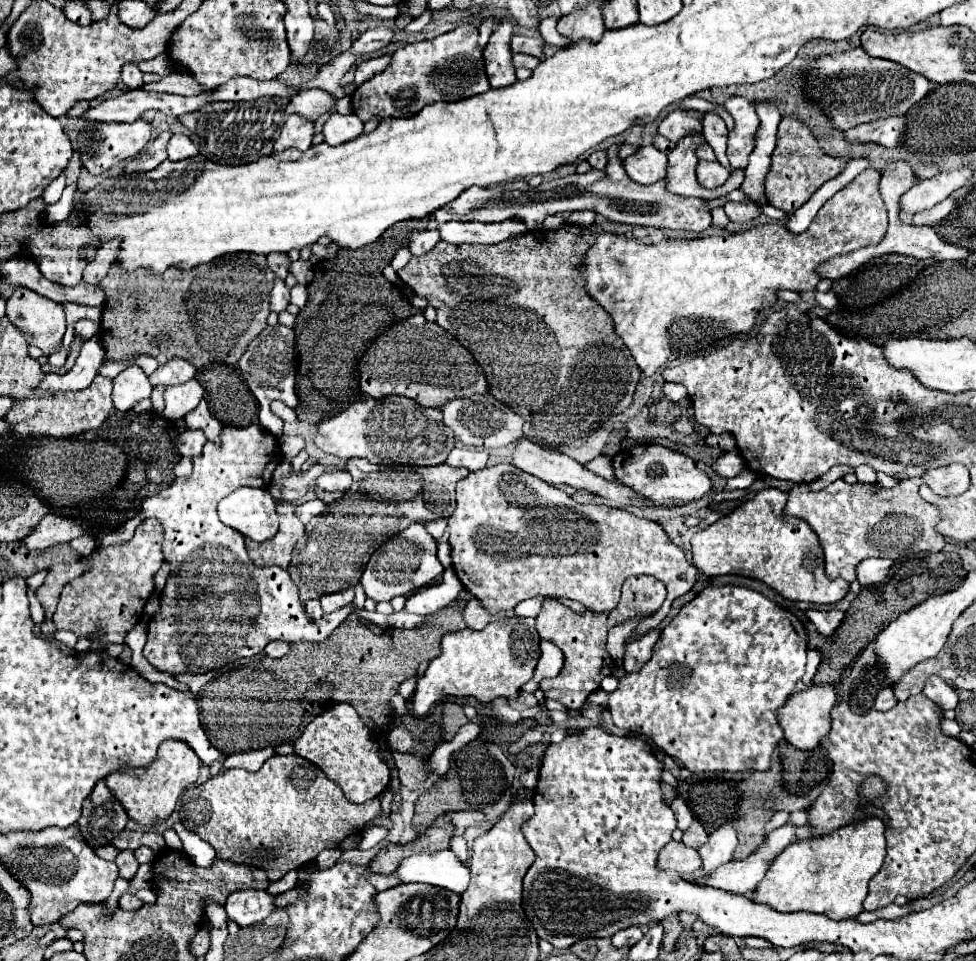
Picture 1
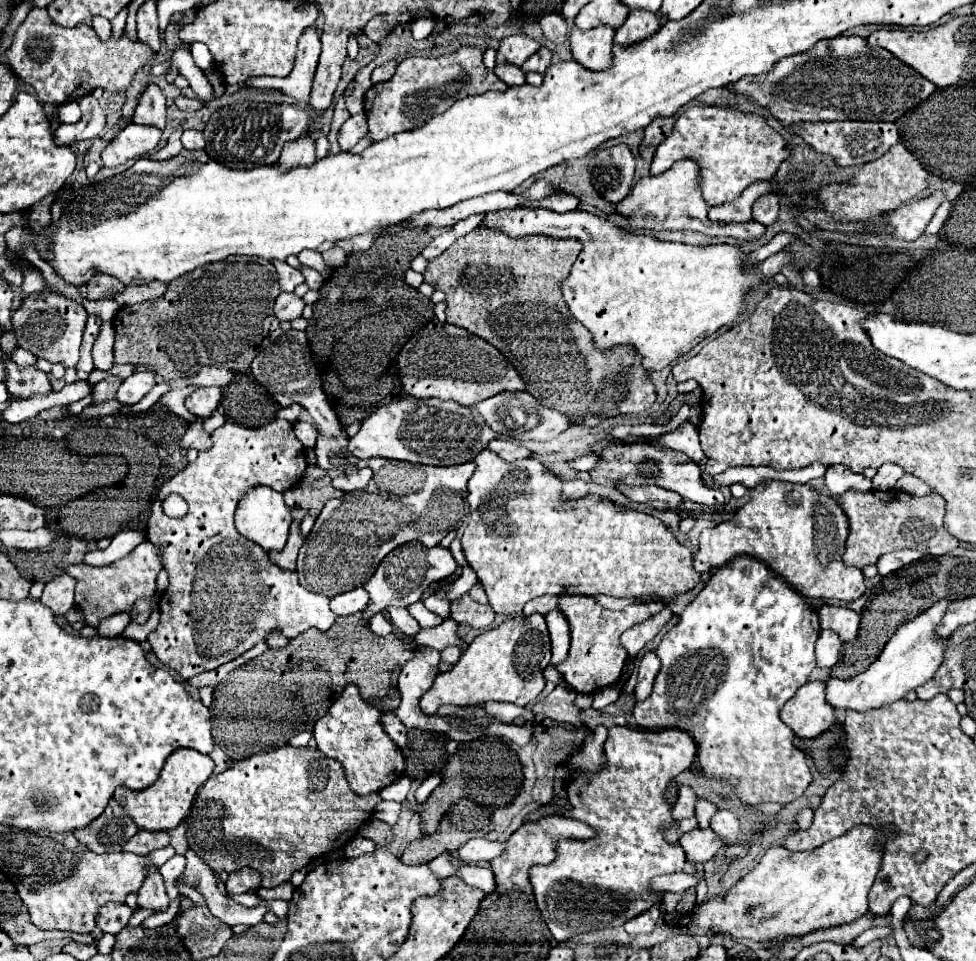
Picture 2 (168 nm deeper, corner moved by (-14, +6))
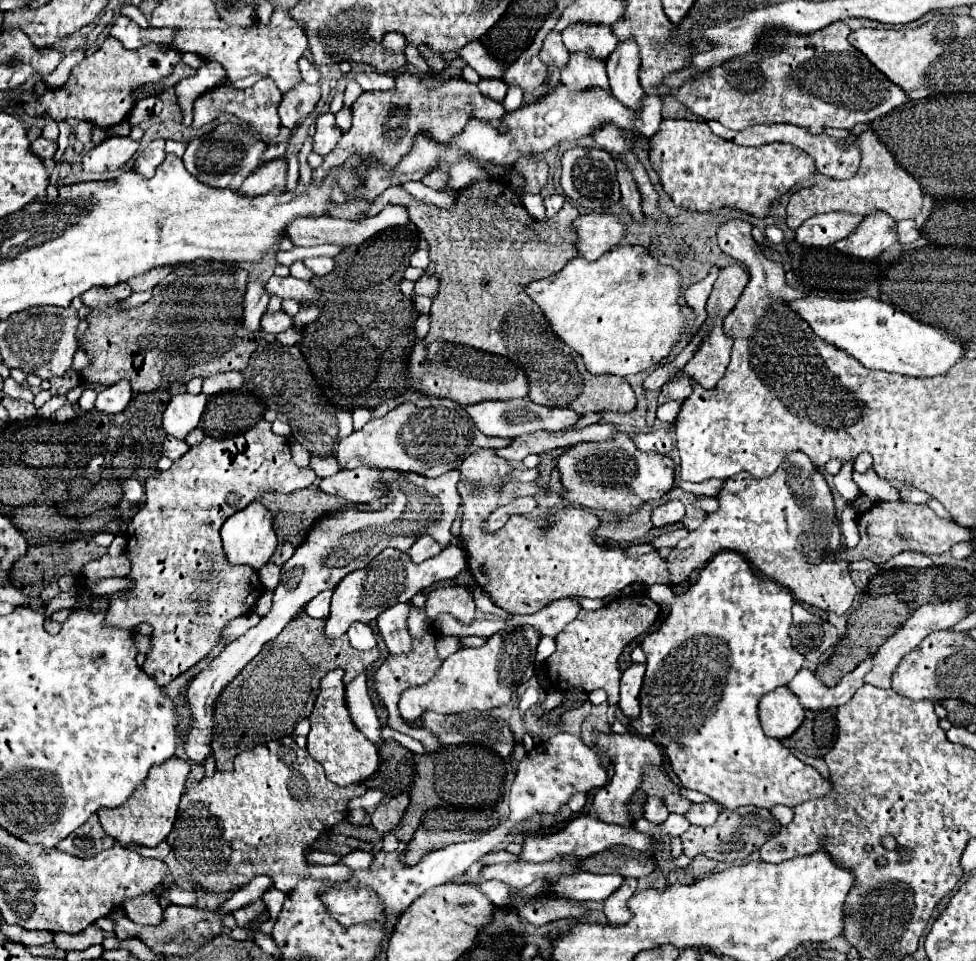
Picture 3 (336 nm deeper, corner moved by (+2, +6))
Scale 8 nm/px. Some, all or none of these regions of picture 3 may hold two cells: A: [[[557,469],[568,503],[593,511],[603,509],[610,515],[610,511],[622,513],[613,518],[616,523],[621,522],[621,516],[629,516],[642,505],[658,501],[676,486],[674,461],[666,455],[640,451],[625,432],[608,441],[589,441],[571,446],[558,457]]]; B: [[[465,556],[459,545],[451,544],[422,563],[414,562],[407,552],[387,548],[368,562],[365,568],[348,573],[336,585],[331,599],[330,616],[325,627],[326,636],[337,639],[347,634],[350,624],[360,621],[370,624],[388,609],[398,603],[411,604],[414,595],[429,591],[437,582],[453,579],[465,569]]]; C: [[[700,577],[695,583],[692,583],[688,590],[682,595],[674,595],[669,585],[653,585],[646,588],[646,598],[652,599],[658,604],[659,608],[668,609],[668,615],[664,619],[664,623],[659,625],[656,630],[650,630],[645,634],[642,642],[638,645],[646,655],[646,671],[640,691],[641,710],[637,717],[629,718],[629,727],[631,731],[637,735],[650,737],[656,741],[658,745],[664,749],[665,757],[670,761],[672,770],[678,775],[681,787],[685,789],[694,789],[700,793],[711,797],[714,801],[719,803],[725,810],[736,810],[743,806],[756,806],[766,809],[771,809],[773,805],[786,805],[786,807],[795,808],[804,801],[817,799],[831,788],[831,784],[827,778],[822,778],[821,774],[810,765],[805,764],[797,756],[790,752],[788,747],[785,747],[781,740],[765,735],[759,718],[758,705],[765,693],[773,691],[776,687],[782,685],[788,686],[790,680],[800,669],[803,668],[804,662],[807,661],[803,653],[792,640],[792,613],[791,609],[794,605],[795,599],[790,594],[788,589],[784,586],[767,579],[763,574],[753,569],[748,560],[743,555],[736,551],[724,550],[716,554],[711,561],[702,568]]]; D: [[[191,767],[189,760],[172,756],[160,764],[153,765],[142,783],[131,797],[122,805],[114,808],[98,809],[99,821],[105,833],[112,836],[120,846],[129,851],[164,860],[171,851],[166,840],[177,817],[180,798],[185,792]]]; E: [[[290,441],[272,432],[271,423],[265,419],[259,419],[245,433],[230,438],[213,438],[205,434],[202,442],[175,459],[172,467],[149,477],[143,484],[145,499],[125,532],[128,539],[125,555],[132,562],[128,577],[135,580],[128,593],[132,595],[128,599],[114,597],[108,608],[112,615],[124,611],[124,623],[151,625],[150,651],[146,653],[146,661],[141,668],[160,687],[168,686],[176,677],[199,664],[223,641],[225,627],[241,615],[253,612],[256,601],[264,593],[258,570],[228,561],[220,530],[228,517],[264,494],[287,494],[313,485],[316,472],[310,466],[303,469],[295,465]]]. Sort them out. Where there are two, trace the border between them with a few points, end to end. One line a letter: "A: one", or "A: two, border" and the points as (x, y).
A: one
B: one
C: one
D: two, border (164, 841), (161, 840), (154, 846), (136, 843), (126, 843), (123, 845)
E: one

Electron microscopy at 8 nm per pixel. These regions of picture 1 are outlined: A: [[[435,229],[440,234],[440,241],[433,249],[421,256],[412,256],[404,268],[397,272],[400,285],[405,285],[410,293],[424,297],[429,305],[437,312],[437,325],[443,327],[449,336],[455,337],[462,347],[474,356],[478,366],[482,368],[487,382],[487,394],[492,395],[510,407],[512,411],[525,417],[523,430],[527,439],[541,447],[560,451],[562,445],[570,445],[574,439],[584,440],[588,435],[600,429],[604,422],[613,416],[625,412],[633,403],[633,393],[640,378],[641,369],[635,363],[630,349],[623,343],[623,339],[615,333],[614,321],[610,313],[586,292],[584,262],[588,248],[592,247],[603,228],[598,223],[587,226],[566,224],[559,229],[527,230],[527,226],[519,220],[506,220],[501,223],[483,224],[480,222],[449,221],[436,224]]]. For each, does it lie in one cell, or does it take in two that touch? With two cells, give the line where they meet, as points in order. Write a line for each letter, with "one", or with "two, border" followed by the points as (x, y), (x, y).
A: two, border (527, 230), (525, 233), (489, 244), (454, 244), (441, 240)

